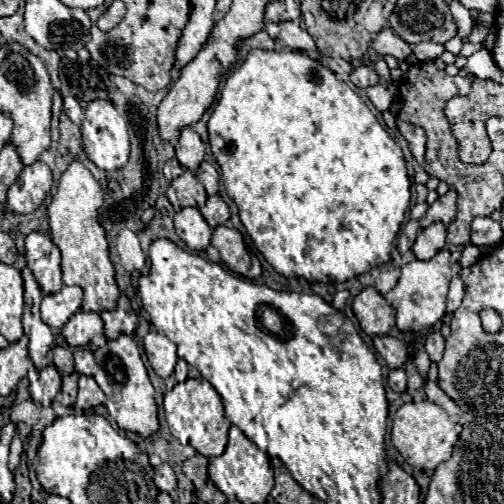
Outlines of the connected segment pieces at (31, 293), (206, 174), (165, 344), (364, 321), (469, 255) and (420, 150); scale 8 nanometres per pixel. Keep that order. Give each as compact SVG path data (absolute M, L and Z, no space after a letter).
M26 267L22 269L24 277L24 335L30 339L28 341L28 359L36 369L42 369L50 363L48 353L54 345L54 335L52 329L40 319L40 301L42 293L38 289L38 283L32 277L32 271Z
M200 163L198 171L196 171L196 177L200 179L200 183L206 187L206 193L208 195L216 195L218 193L218 181L220 181L220 175L216 171L214 165L210 163Z
M150 331L144 337L144 351L148 355L152 369L160 377L170 377L174 373L174 365L176 365L178 357L176 357L176 345L168 337L164 337L156 331Z
M374 287L362 289L356 295L352 309L354 315L358 317L362 331L368 335L386 335L394 329L396 311L386 303L386 299Z
M468 243L468 245L464 245L464 249L462 249L462 257L460 257L460 265L462 267L470 267L472 263L476 263L476 259L480 257L480 249L476 247L476 245L472 245L472 243Z
M398 121L398 131L402 133L402 137L408 141L410 151L414 155L414 159L422 165L424 163L424 145L426 145L426 133L422 127L406 123L406 121Z

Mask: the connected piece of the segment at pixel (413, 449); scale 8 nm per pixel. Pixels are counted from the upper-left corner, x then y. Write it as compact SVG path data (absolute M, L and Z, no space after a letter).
M412 401L402 405L392 419L392 431L390 431L390 439L394 447L400 451L400 455L412 467L422 471L434 471L442 461L448 461L458 441L458 435L460 427L454 421L450 421L448 413L442 407L430 401Z

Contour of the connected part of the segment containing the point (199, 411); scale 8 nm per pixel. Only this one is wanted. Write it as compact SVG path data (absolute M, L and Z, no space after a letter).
M186 379L184 383L178 383L164 395L164 409L170 431L182 445L185 445L185 437L188 437L188 444L204 457L218 457L224 453L232 423L224 415L220 395L206 379Z

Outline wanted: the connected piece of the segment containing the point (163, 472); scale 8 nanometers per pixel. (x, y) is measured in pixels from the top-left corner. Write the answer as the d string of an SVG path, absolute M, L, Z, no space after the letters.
M162 463L160 467L156 467L154 483L164 493L170 493L172 495L176 491L176 475L174 475L174 471L172 471L172 467L168 463Z

